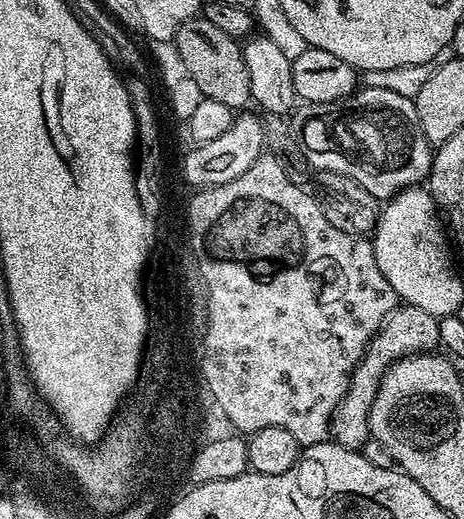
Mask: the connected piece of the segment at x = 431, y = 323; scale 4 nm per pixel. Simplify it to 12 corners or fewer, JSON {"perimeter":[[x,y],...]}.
{"perimeter":[[399,303],[350,371],[330,420],[333,443],[360,450],[382,376],[439,347],[439,317]]}

